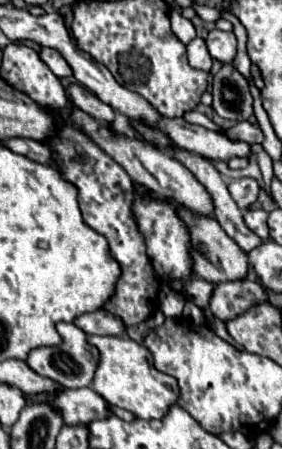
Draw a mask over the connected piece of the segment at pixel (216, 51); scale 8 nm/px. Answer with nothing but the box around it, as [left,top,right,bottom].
[206,29,236,63]

